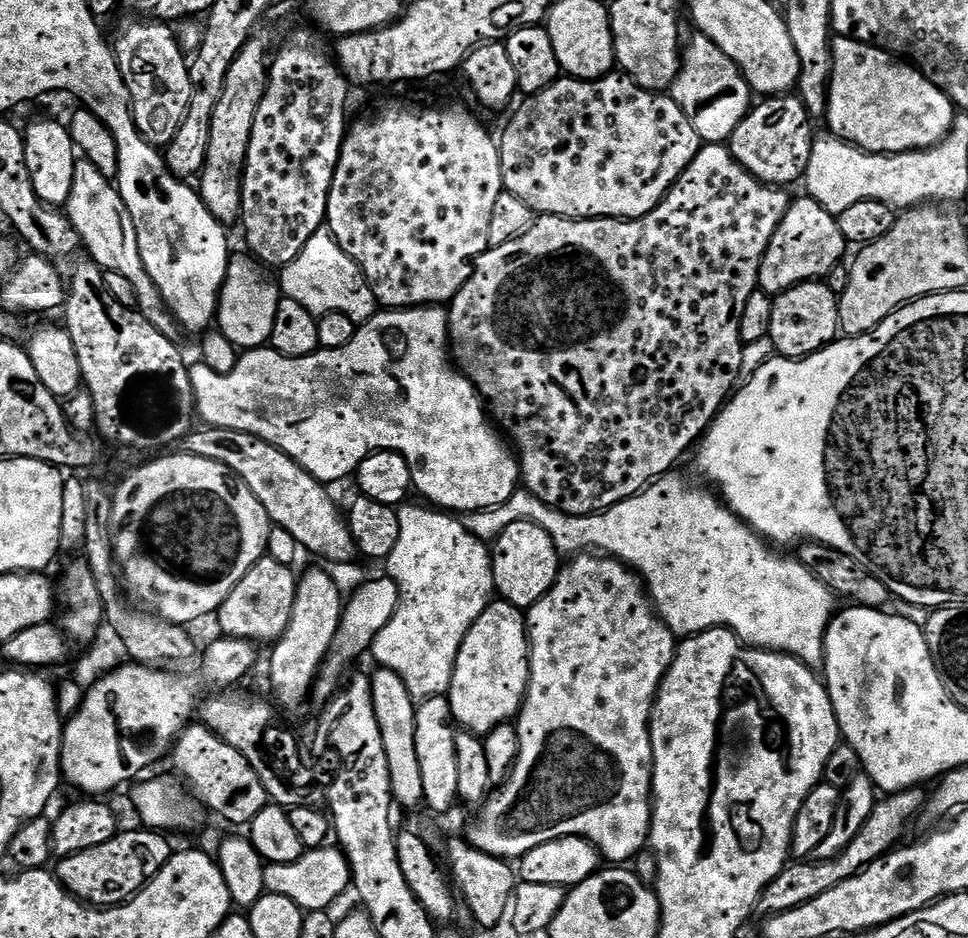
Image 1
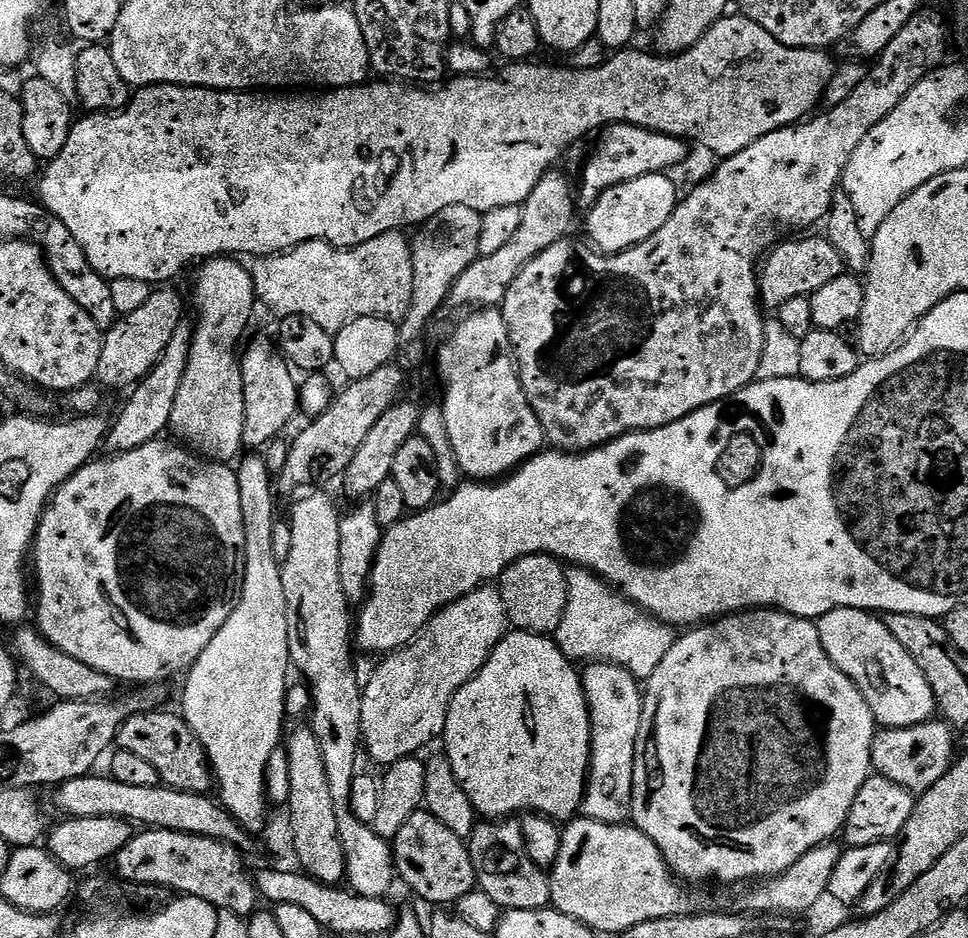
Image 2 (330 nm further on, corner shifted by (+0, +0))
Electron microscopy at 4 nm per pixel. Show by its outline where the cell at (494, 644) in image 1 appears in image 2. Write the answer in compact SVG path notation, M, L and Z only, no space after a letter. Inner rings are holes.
M512 630L500 639L488 661L478 670L478 674L470 678L470 682L466 682L454 694L446 714L442 752L448 757L450 766L454 770L454 778L458 778L462 790L466 790L466 798L470 798L477 817L488 822L499 822L505 818L515 817L517 814L540 813L555 822L568 822L581 811L584 803L584 789L588 787L588 763L592 761L592 723L584 693L584 681L578 668L576 672L575 667L577 668L577 665L556 647L555 639L537 636L534 632Z

